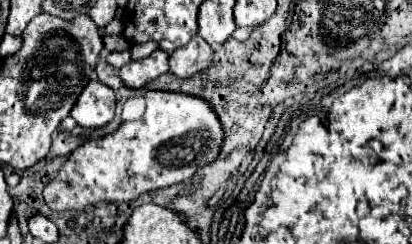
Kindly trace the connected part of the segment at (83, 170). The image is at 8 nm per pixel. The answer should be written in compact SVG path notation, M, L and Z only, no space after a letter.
M149 90L145 94L145 102L147 108L141 120L121 122L121 126L115 132L97 140L89 140L71 152L71 156L59 170L57 178L53 178L43 190L49 208L63 212L63 210L85 210L87 204L97 204L99 200L131 202L139 198L143 192L167 188L171 184L191 178L197 168L217 158L217 154L221 152L223 130L217 114L213 114L213 108L205 100L193 98L189 94Z

